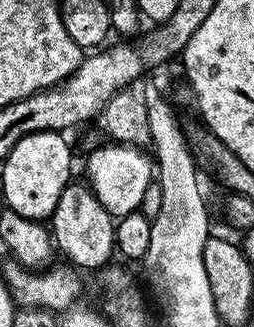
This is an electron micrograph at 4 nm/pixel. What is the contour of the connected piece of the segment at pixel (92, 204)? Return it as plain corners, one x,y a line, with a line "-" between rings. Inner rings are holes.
70,182
57,202
49,219
49,229
54,247
61,253
68,265
79,268
99,268
102,264
110,265
111,256
115,251
115,221
116,217
97,202
93,190
86,182

